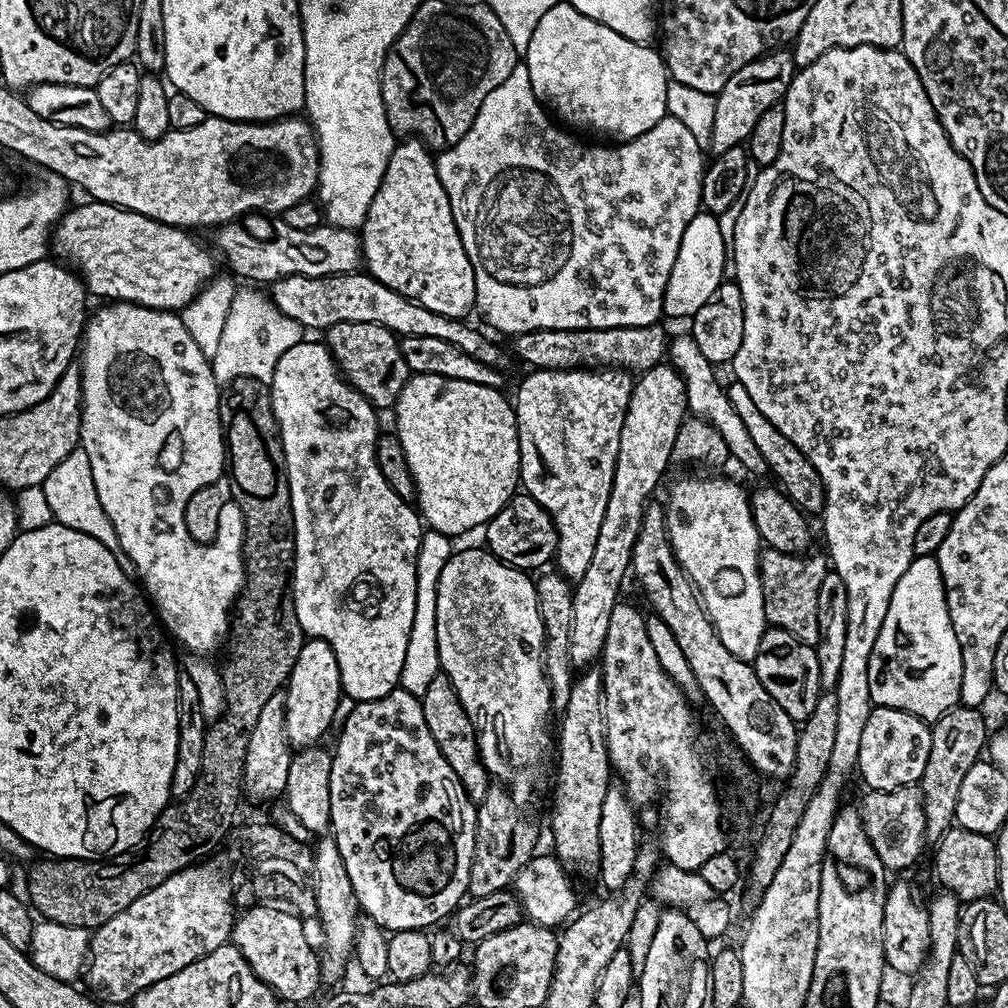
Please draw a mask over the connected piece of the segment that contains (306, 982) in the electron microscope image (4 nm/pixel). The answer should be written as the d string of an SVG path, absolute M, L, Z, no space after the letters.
M260 902L257 908L235 917L231 943L244 955L258 979L269 984L281 1001L293 1000L300 1004L322 988L320 957L317 949L312 949L312 944L304 933L305 921L295 911L283 912L283 907L267 906L267 903Z

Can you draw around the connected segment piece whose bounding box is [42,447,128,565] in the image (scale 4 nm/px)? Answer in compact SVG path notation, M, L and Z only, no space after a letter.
M82 447L76 448L50 474L42 485L46 494L46 503L52 511L52 519L62 526L70 526L70 530L82 530L82 534L90 534L90 538L98 538L106 550L110 550L123 565L128 564L128 556L122 550L118 542L118 534L106 518L106 510L102 510L102 502L98 502L98 490L94 490L94 474L90 474L90 458L86 458L86 450Z

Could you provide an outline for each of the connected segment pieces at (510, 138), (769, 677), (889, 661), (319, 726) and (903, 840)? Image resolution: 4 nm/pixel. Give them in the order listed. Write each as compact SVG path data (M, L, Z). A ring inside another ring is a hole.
M517 62L514 70L510 70L510 78L506 78L502 86L494 86L494 90L486 94L486 102L478 106L478 114L470 130L466 130L466 134L462 134L462 138L458 138L454 146L443 149L436 156L438 178L446 190L446 198L450 198L450 210L454 214L454 222L462 238L462 246L470 258L470 266L474 266L476 308L488 319L490 327L497 328L500 332L508 332L509 337L530 330L625 328L657 323L664 310L666 278L670 278L674 258L678 258L678 246L682 246L682 234L686 226L690 226L690 218L694 218L702 208L700 195L706 167L705 149L702 143L690 134L689 127L682 126L678 118L667 114L658 122L658 126L650 126L646 134L623 142L583 144L582 141L575 140L571 136L573 135L571 131L568 133L563 130L568 131L549 115L544 105L540 103L540 99L534 94L530 86L530 70L527 63Z
M765 628L762 634L762 642L758 642L758 654L754 661L754 667L758 674L758 682L766 686L766 694L790 714L790 718L797 722L802 722L810 718L810 710L818 702L820 693L820 675L818 674L818 658L816 649L811 644L802 642L790 630Z
M917 556L898 578L894 594L890 594L890 610L882 621L878 642L874 642L874 654L870 654L870 698L877 708L897 708L914 714L925 722L935 722L942 714L960 704L962 686L962 650L950 622L950 610L946 606L946 594L942 574L935 556Z
M305 639L284 692L288 743L301 749L323 741L320 739L330 732L333 713L341 695L338 658L334 658L334 650L330 650L325 640Z
M907 784L898 786L898 790L868 790L863 794L865 796L858 801L858 807L874 854L882 858L882 866L889 873L910 867L926 845L926 814L919 787Z

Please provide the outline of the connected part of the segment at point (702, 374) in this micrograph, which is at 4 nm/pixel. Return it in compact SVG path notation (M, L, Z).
M687 333L678 337L674 336L669 341L666 354L669 363L684 380L689 413L702 418L707 424L714 426L714 430L718 430L718 434L722 434L722 442L726 442L728 455L733 461L737 460L746 471L753 472L756 476L767 477L769 471L766 458L762 458L762 453L758 451L758 446L746 431L738 410L734 410L725 385L723 383L720 385L720 380L716 377L717 369L702 355L702 350L698 350L698 342L694 342L692 335Z

